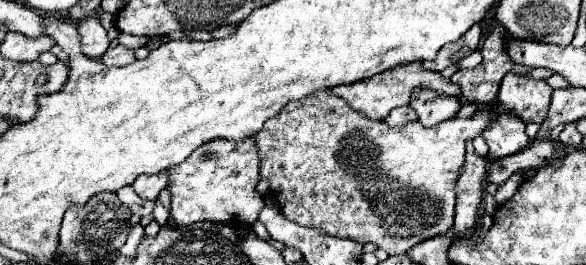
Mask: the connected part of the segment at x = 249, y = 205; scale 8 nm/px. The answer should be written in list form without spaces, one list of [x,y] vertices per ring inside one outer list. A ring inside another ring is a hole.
[[[252,137],[248,141],[210,141],[186,157],[180,165],[174,165],[170,173],[172,189],[172,219],[176,225],[190,225],[196,221],[226,223],[232,227],[248,227],[258,221],[258,213],[264,207],[262,195],[256,193],[258,173],[256,145]]]

